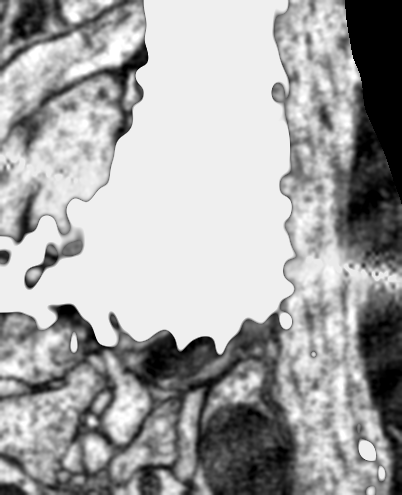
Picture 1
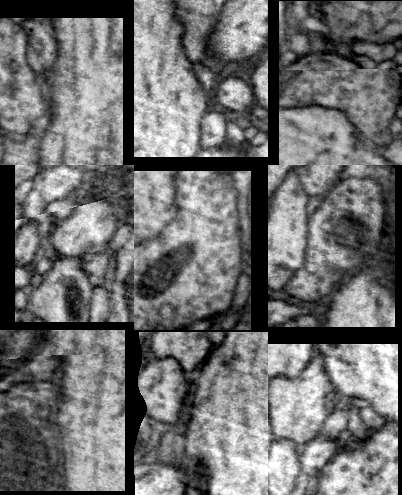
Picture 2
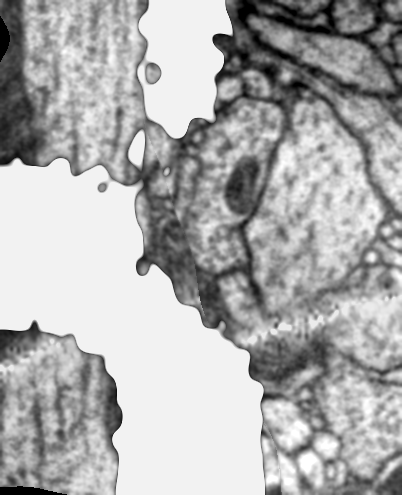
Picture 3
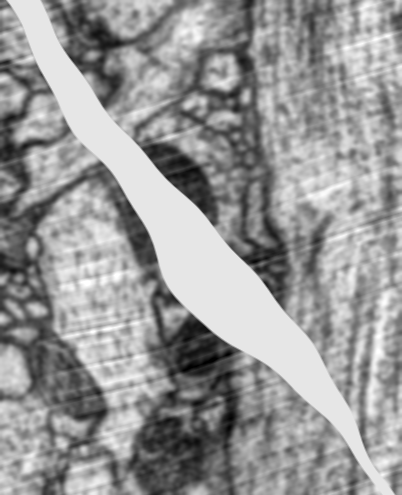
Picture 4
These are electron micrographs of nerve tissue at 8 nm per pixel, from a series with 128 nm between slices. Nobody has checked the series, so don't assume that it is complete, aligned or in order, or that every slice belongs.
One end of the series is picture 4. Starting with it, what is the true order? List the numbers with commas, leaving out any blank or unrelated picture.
4, 3, 1, 2

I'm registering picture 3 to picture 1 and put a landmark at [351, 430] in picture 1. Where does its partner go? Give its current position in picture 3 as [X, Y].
[38, 388]

